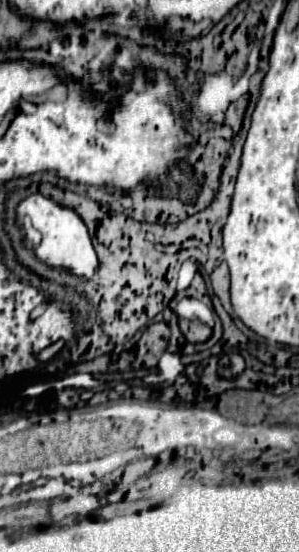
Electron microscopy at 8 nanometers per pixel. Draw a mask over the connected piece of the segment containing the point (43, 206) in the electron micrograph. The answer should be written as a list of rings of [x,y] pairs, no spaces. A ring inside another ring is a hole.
[[[31,194],[21,203],[26,203],[25,210],[30,216],[30,218],[23,216],[19,219],[19,224],[22,225],[24,232],[23,240],[29,247],[36,248],[34,253],[36,253],[36,257],[40,257],[40,261],[44,261],[52,267],[64,267],[66,271],[74,273],[76,277],[86,277],[88,273],[98,269],[98,257],[92,247],[86,225],[82,223],[82,219],[78,219],[78,215],[72,209],[64,209],[64,207],[56,205],[51,198],[41,194]]]

